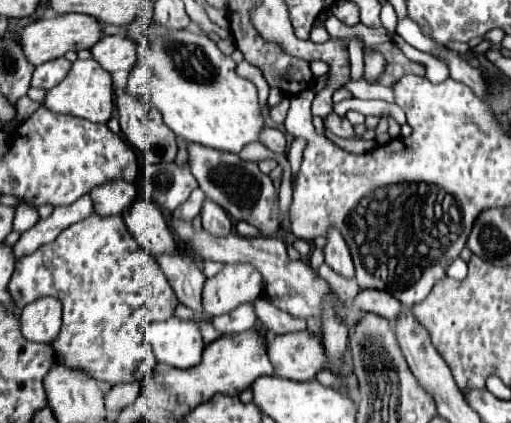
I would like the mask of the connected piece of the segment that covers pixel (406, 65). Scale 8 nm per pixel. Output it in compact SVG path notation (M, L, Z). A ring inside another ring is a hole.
M387 42L387 44L379 44L377 46L379 52L383 52L383 56L387 58L387 68L379 80L379 84L383 86L393 86L403 74L419 74L425 76L425 68L417 62L411 62L397 44Z

